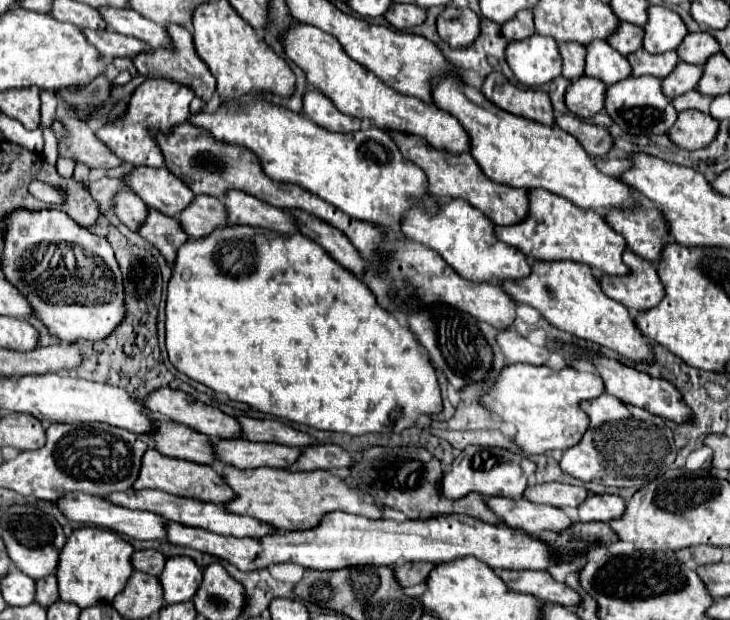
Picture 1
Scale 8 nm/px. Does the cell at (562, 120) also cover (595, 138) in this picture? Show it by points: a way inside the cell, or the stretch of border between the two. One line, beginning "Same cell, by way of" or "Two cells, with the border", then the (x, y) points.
Same cell, by way of (578, 130)

